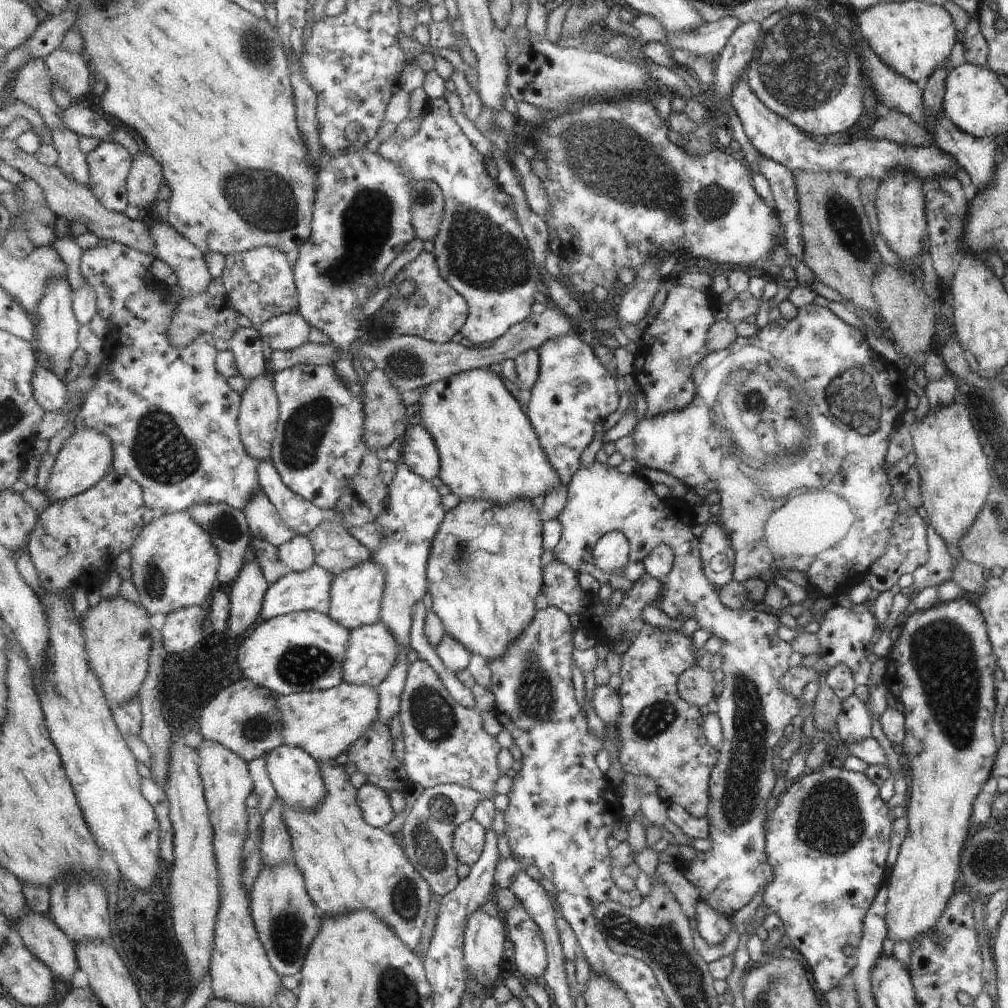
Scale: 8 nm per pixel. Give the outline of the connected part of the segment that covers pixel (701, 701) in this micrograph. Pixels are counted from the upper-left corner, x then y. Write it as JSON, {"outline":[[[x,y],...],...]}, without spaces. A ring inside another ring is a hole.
{"outline":[[[693,665],[693,668],[689,668],[680,676],[677,686],[683,700],[688,701],[695,708],[701,708],[701,706],[709,704],[709,700],[713,698],[715,680],[707,670]]]}

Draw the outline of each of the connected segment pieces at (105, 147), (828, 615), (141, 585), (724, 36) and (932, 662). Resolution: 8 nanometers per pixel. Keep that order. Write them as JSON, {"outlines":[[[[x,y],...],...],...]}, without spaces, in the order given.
{"outlines":[[[[103,142],[88,154],[91,171],[89,186],[95,198],[109,210],[124,214],[131,190],[128,176],[134,158],[131,152],[117,142]]],[[[862,603],[851,609],[840,606],[829,608],[819,623],[819,630],[814,634],[819,642],[818,656],[823,658],[828,668],[839,663],[845,664],[856,685],[868,686],[871,664],[865,659],[865,650],[869,650],[875,642],[878,629],[876,620]]],[[[187,511],[158,515],[145,525],[141,536],[130,548],[132,582],[148,614],[171,614],[181,608],[206,606],[217,588],[220,552],[208,529]]],[[[725,16],[717,22],[706,22],[691,32],[683,32],[683,34],[667,32],[667,42],[672,51],[686,50],[697,56],[716,57],[721,48],[727,44],[729,36],[738,24],[735,18]]],[[[963,596],[915,611],[900,629],[897,640],[891,643],[885,656],[883,684],[895,701],[903,706],[905,738],[898,751],[904,767],[911,772],[911,782],[907,805],[900,810],[906,817],[907,834],[899,846],[891,876],[885,880],[884,922],[891,942],[909,943],[935,927],[949,896],[956,890],[954,882],[957,880],[959,851],[969,835],[973,802],[990,775],[997,750],[991,735],[996,658],[982,614]]]]}

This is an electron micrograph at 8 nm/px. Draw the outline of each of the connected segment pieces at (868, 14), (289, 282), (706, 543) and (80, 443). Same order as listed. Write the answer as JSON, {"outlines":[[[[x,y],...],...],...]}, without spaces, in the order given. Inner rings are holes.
{"outlines":[[[[921,1],[879,2],[855,14],[855,18],[859,34],[871,52],[889,70],[915,85],[945,62],[957,39],[947,11]]],[[[265,246],[241,254],[226,255],[222,282],[230,304],[256,328],[272,318],[297,311],[299,290],[294,266],[289,264],[286,254],[280,249]]],[[[707,523],[705,526],[700,538],[700,559],[704,575],[718,589],[732,581],[734,552],[719,524]]],[[[97,428],[76,430],[62,445],[45,495],[51,502],[70,499],[97,486],[113,470],[113,442]]]]}

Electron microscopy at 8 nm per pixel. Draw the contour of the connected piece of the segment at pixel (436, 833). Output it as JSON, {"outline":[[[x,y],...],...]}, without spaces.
{"outline":[[[439,784],[425,788],[407,812],[399,831],[401,848],[416,865],[416,869],[428,880],[432,892],[442,898],[453,892],[462,878],[458,875],[459,858],[453,852],[455,830],[474,818],[481,800],[487,799],[481,792],[461,785]]]}

